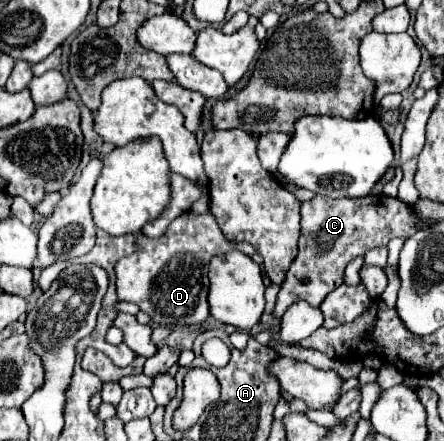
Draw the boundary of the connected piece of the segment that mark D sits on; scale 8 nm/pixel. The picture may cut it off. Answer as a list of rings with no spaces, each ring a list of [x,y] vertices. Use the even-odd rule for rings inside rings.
[[[186,212],[172,222],[172,228],[160,238],[152,240],[144,234],[136,238],[138,250],[130,256],[124,256],[116,262],[116,288],[118,298],[124,302],[134,302],[150,314],[156,324],[172,326],[172,324],[186,324],[186,326],[200,326],[210,316],[208,308],[208,266],[210,260],[218,254],[240,250],[240,252],[254,252],[254,248],[246,242],[228,242],[224,240],[216,218],[206,214]]]

